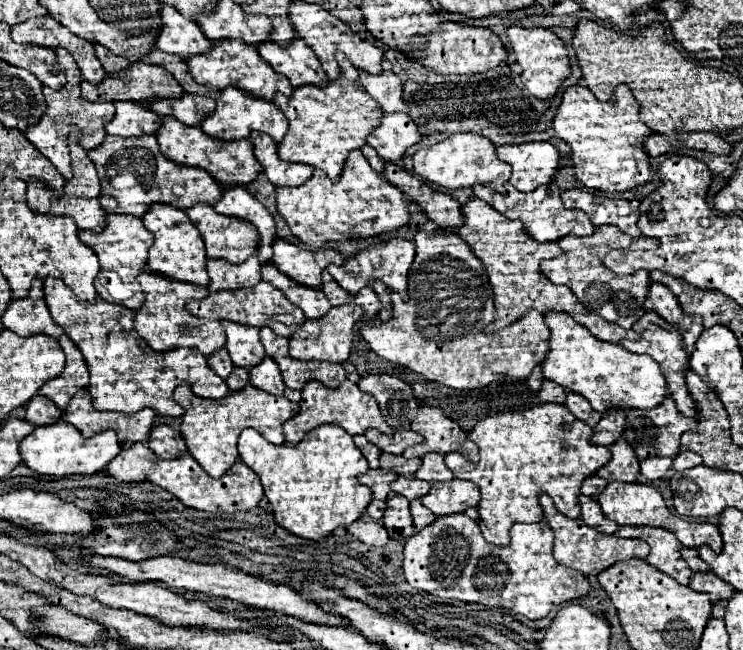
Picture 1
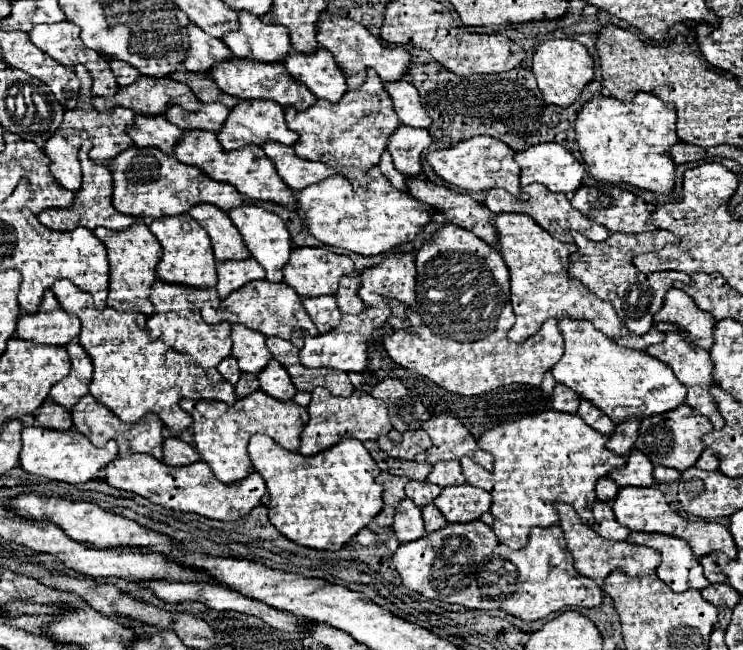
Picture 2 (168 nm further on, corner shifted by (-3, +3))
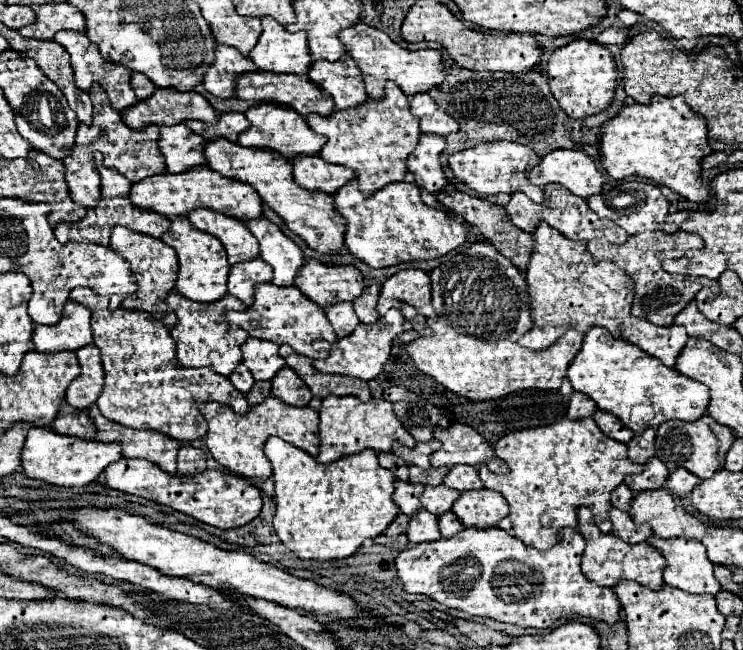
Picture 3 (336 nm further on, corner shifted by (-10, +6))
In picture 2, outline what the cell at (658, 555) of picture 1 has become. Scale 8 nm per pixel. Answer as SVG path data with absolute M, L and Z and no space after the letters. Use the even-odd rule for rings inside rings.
M631 533L629 543L647 545L661 553L661 565L657 567L657 577L665 581L673 591L683 593L689 589L707 587L709 581L703 575L703 567L695 557L693 549L685 539L661 535L661 533Z

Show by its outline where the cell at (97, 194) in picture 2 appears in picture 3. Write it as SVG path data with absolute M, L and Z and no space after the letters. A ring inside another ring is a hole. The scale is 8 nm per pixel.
M98 166L98 172L102 176L100 204L96 208L90 208L86 218L76 222L76 224L66 224L66 222L58 224L54 228L54 234L56 234L60 244L84 242L86 240L86 242L92 242L92 244L110 246L110 234L112 234L114 226L126 226L128 230L134 230L134 232L140 232L140 234L146 234L146 236L152 236L152 238L160 238L164 232L170 230L170 220L166 216L160 216L156 212L144 212L144 210L138 210L136 206L132 206L132 202L128 198L132 182L128 178L124 178L120 172L110 172L104 166Z

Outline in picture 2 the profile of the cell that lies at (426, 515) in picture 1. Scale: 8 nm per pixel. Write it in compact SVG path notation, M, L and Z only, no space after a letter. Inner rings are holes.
M429 503L429 505L421 507L421 511L423 511L423 519L425 519L425 531L427 531L427 533L437 531L437 529L441 529L441 527L445 527L445 525L447 525L445 517L441 515L441 511L437 511L437 507L435 507L433 503Z

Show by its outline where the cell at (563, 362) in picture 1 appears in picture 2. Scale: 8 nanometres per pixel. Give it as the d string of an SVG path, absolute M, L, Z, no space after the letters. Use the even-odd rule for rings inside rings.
M563 317L559 319L559 331L565 339L565 353L551 369L555 381L573 389L581 399L591 401L607 413L613 423L621 423L629 417L643 419L665 413L685 401L685 385L679 383L671 367L657 357L613 343L589 321Z

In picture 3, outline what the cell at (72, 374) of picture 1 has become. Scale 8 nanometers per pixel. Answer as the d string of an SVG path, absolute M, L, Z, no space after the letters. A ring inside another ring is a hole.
M90 344L76 352L78 362L82 366L82 374L72 380L66 390L66 402L74 408L90 408L96 404L102 386L104 386L104 370L100 362L100 350Z

